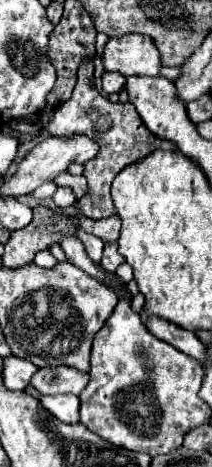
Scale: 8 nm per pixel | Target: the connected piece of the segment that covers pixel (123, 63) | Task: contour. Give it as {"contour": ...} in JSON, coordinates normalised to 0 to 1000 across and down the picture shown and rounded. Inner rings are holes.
{"contour":[[[594,73],[575,81],[519,81],[491,99],[481,128],[500,150],[566,154],[575,163],[745,163],[755,154],[755,111],[717,81],[679,73]]]}

